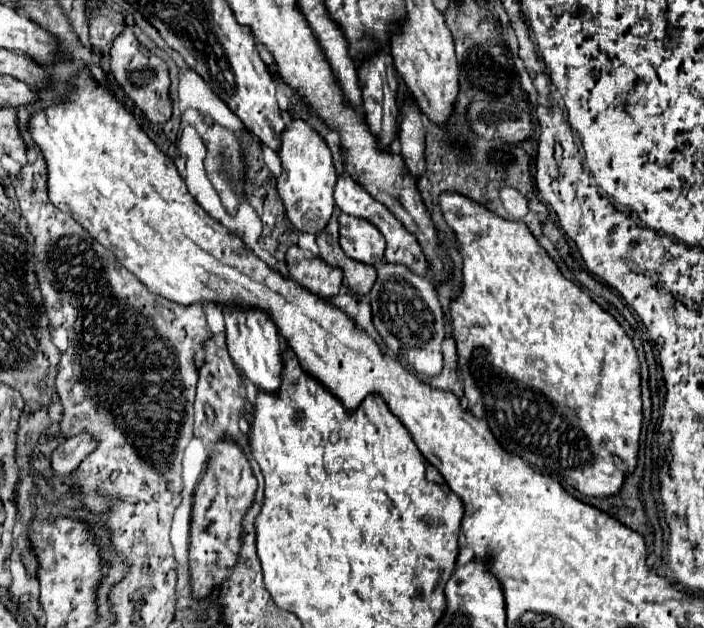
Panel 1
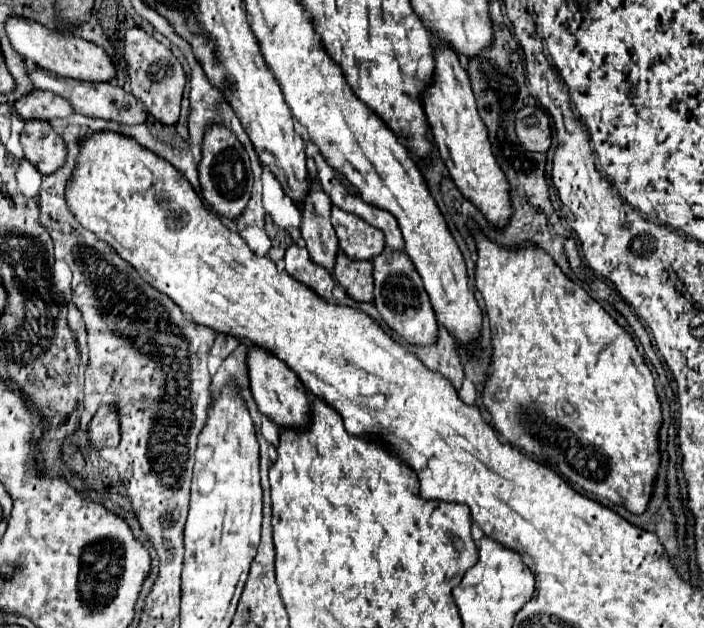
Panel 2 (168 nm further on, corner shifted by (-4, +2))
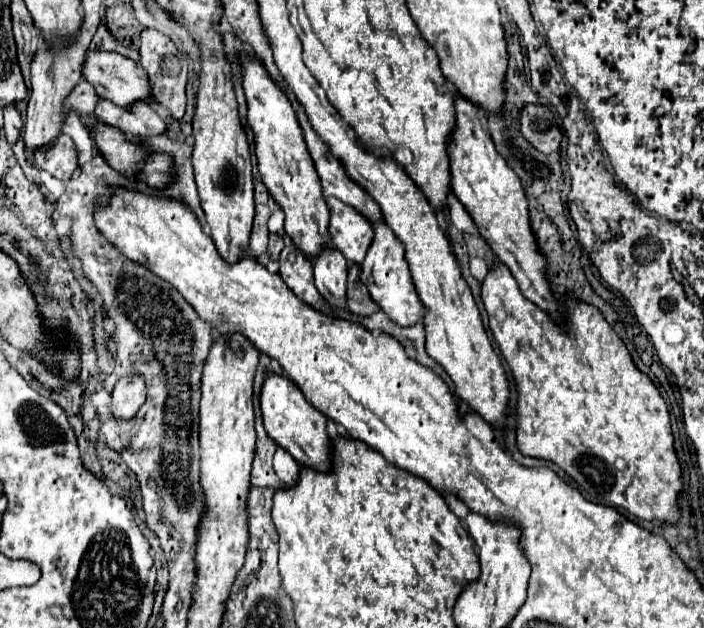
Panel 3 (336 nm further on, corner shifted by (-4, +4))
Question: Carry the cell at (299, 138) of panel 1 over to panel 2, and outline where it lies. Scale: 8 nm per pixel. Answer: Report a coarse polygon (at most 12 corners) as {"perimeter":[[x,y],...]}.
{"perimeter":[[320,183],[302,205],[302,237],[316,265],[334,275],[338,237]]}

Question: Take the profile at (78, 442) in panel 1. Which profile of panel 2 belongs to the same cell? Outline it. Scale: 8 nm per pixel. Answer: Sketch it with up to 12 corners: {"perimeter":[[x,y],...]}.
{"perimeter":[[102,405],[88,431],[96,449],[120,443],[116,405]]}

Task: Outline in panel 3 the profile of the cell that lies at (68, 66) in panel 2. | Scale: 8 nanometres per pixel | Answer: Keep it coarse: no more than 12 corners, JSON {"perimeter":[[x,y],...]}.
{"perimeter":[[88,51],[82,77],[100,97],[150,97],[146,71],[110,51]]}

